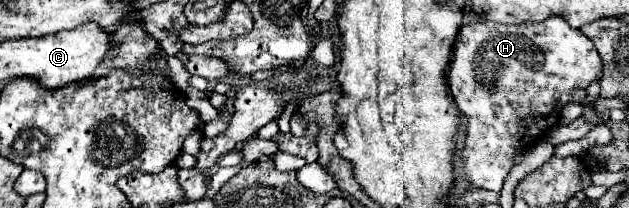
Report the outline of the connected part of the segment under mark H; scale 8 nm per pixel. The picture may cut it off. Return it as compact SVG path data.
M551 16L545 22L529 22L529 24L519 24L519 26L517 24L497 24L497 22L475 22L475 24L463 26L461 32L459 32L459 38L455 42L455 58L453 58L453 64L451 64L449 88L451 88L451 94L453 94L459 110L463 112L463 116L467 120L467 138L465 138L465 148L461 152L465 178L473 186L477 186L477 188L501 192L503 182L505 182L505 178L509 176L509 172L513 168L513 156L517 152L533 146L532 143L535 143L535 138L539 138L543 132L547 132L545 128L557 124L557 120L559 120L557 112L561 112L563 104L571 102L571 90L575 90L575 88L587 88L593 80L599 80L599 78L601 78L601 58L599 58L593 42L581 30L569 26L569 22L565 18L561 18L561 16Z

